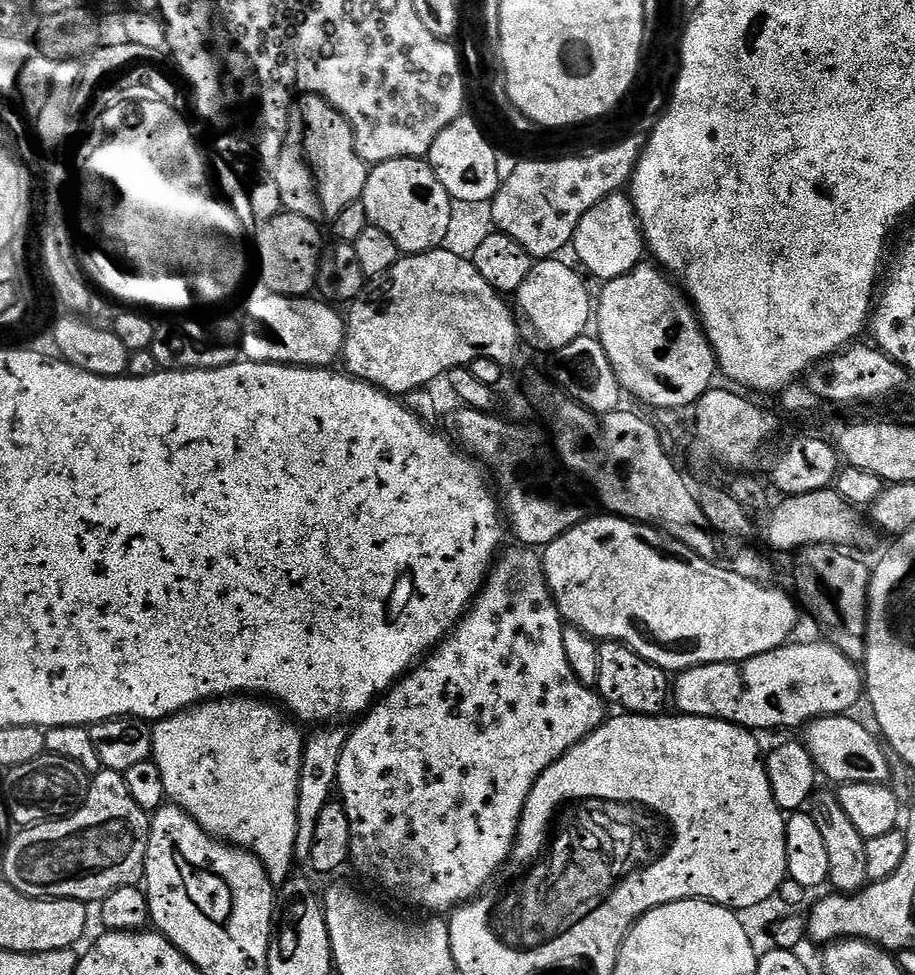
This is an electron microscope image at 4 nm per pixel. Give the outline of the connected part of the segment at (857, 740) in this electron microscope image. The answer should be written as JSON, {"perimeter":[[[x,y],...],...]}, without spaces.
{"perimeter":[[[851,715],[823,716],[807,725],[802,737],[821,777],[841,784],[888,784],[892,778],[889,753],[871,727],[851,720]]]}

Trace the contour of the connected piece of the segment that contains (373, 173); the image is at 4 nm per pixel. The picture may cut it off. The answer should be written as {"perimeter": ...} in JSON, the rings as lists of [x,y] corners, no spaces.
{"perimeter":[[[420,158],[375,165],[366,178],[362,197],[369,225],[386,230],[404,254],[430,252],[445,243],[450,230],[452,201],[442,182],[438,182],[432,165]]]}

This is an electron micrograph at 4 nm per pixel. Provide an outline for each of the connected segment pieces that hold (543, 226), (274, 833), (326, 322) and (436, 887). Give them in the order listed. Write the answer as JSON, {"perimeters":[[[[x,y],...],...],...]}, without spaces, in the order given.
{"perimeters":[[[[620,140],[616,146],[592,152],[589,156],[568,156],[565,160],[522,161],[509,176],[507,173],[503,177],[500,189],[490,201],[495,227],[514,238],[514,242],[518,242],[518,246],[522,246],[522,250],[526,250],[533,258],[552,258],[560,254],[563,248],[567,249],[571,245],[578,222],[586,210],[590,210],[590,206],[598,206],[602,198],[621,191],[636,172],[636,164],[642,153],[639,143]]],[[[237,694],[231,698],[218,700],[206,700],[203,704],[195,704],[193,708],[186,708],[183,712],[175,712],[164,720],[155,721],[152,724],[152,759],[162,770],[162,783],[166,786],[168,800],[184,808],[196,819],[198,826],[206,830],[211,836],[237,848],[246,848],[264,863],[268,871],[268,877],[272,879],[273,885],[285,884],[293,875],[292,864],[297,863],[296,858],[296,835],[298,834],[298,774],[302,770],[302,754],[304,753],[305,733],[301,725],[294,722],[293,717],[287,711],[281,710],[275,703],[264,698],[253,698],[248,694]]],[[[263,294],[256,296],[244,308],[244,320],[240,329],[240,347],[243,359],[253,360],[255,364],[293,364],[299,368],[327,368],[341,359],[344,351],[346,320],[340,316],[331,303],[323,299],[297,298]]],[[[527,546],[515,547],[509,547],[493,563],[484,588],[473,600],[464,619],[456,625],[455,632],[427,653],[407,676],[397,680],[383,699],[373,704],[367,715],[357,723],[361,724],[348,732],[348,741],[342,750],[342,762],[338,762],[336,788],[350,818],[351,867],[356,867],[366,879],[381,884],[390,895],[397,896],[408,904],[429,908],[432,911],[429,913],[432,914],[451,913],[469,900],[476,899],[493,883],[494,877],[507,864],[512,854],[522,810],[536,779],[574,745],[585,740],[606,719],[606,704],[600,693],[587,684],[581,684],[574,670],[570,670],[570,661],[566,658],[566,649],[562,643],[566,625],[560,619],[556,599],[546,582],[543,559]]]]}

